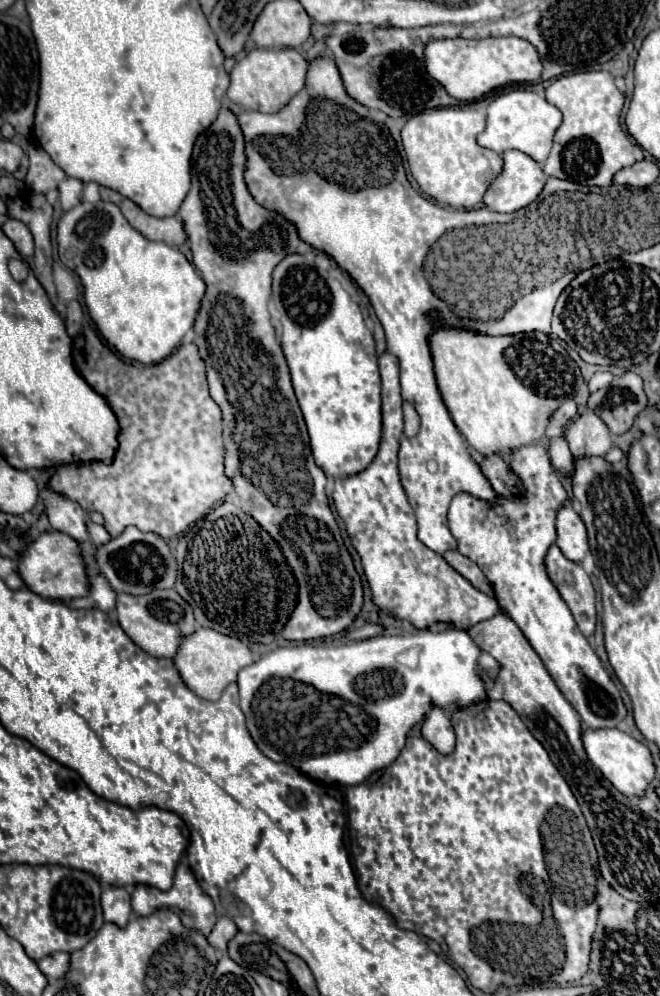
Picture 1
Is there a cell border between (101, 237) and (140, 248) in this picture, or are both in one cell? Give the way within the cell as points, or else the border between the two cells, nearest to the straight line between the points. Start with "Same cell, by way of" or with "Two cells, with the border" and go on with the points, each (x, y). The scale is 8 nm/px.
Same cell, by way of (126, 233)

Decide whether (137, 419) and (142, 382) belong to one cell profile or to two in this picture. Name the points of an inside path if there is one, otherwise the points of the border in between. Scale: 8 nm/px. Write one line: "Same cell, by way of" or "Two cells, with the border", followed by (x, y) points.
Same cell, by way of (133, 408)

